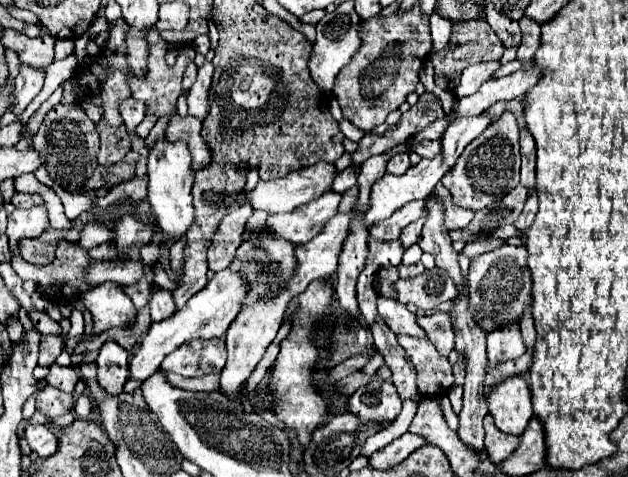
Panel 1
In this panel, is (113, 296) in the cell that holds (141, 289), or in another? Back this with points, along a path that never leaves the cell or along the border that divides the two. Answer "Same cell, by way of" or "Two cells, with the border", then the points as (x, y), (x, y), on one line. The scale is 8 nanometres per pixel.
Two cells, with the border (121, 285), (121, 289), (130, 297), (130, 300), (132, 300), (135, 311), (137, 313)

